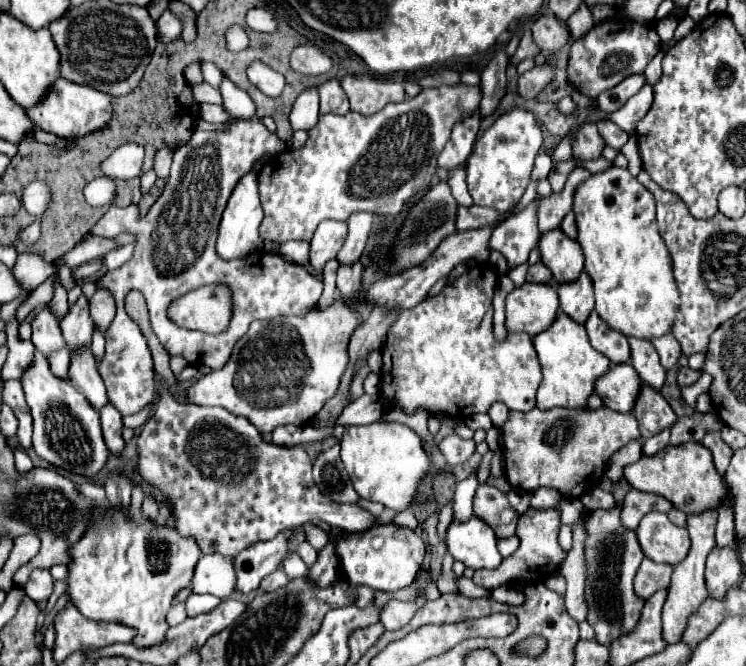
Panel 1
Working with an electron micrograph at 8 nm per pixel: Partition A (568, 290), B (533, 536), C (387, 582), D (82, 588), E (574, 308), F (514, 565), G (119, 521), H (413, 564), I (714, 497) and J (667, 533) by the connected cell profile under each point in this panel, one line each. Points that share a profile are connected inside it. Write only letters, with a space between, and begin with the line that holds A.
A E
B F
C H
D G
I
J

